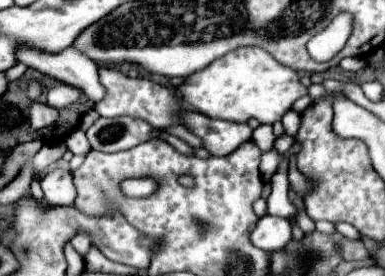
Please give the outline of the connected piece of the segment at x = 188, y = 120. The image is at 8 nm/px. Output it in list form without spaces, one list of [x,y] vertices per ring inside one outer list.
[[[185,111],[185,127],[205,141],[205,149],[215,157],[225,157],[233,153],[241,143],[251,139],[253,129],[247,123],[217,121],[209,119],[197,111]]]

